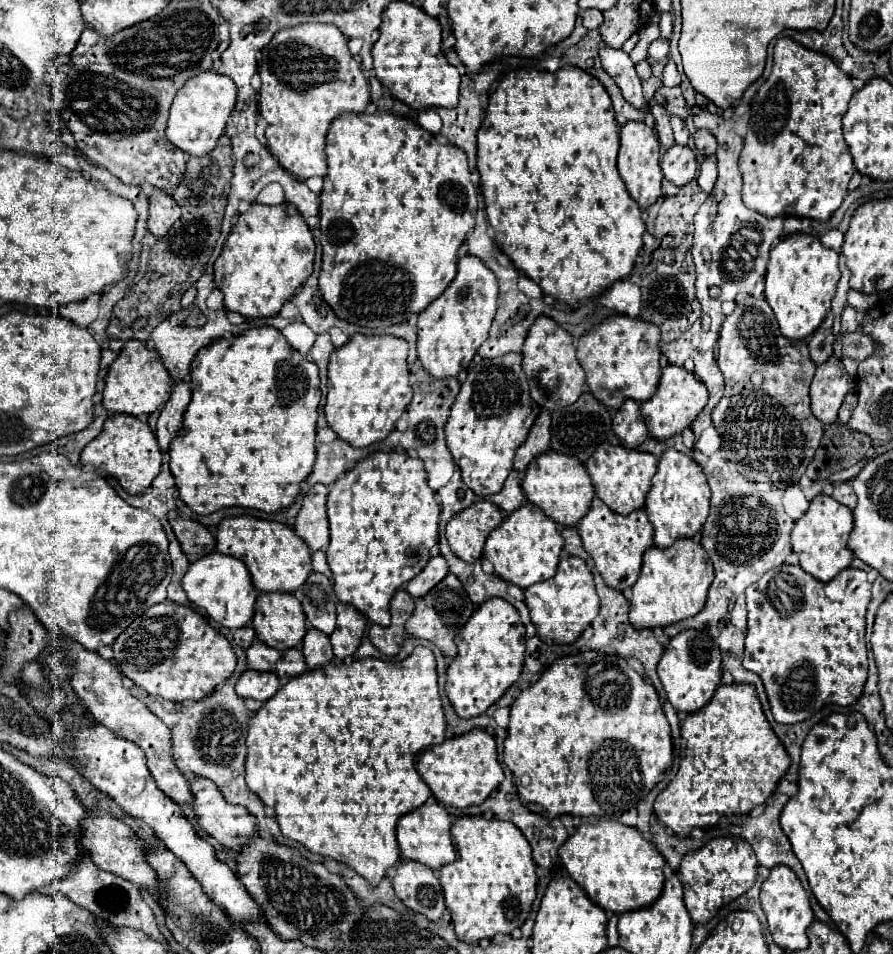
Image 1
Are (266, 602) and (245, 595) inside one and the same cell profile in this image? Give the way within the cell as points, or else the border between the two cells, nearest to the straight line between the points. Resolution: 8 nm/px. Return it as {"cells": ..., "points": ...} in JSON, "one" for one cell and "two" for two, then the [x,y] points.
{"cells":"two","points":[[251,624],[254,615],[254,606],[259,593]]}

